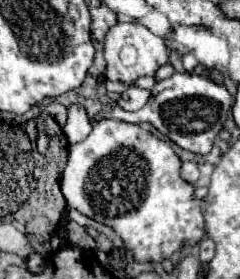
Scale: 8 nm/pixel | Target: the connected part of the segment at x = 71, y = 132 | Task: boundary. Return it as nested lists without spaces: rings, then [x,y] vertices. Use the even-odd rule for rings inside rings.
[[[71,106],[69,108],[69,118],[67,118],[67,124],[63,126],[63,132],[67,136],[67,140],[73,144],[73,142],[81,142],[83,138],[87,138],[87,134],[91,132],[91,120],[87,116],[87,112],[83,110],[83,106]]]

